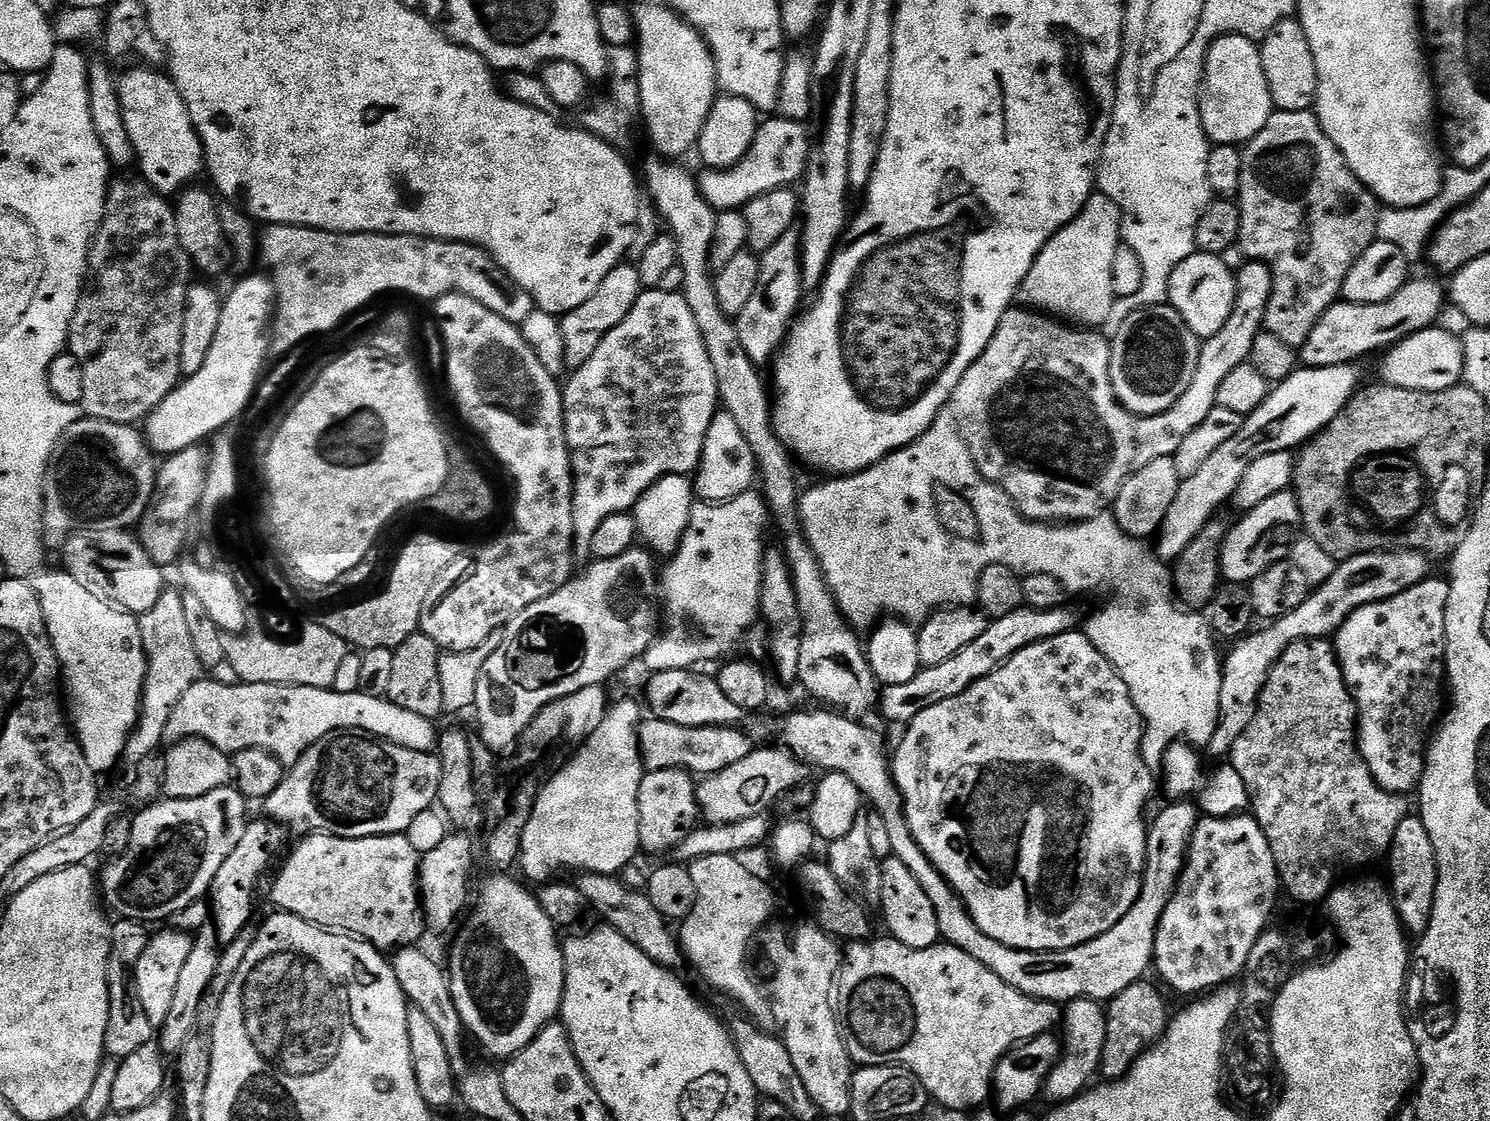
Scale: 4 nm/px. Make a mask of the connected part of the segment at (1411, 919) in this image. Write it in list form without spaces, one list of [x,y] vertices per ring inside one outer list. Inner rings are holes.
[[[1410,814],[1405,820],[1398,822],[1398,830],[1394,830],[1394,842],[1388,850],[1386,863],[1388,872],[1392,875],[1392,901],[1396,903],[1396,912],[1400,916],[1400,921],[1404,923],[1404,931],[1419,938],[1430,926],[1440,873],[1434,854],[1434,842],[1430,842],[1430,834],[1427,833],[1419,815]]]

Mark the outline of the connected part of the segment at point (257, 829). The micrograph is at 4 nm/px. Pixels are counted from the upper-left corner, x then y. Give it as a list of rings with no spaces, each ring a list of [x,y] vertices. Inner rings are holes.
[[[267,818],[249,819],[246,830],[238,846],[222,862],[214,882],[208,887],[207,899],[210,901],[210,923],[216,928],[216,941],[222,946],[234,942],[242,930],[253,923],[252,911],[256,908],[256,891],[260,888],[260,879],[264,871],[272,864],[276,855],[281,855],[280,847],[284,844],[286,832],[276,821]],[[280,852],[280,853],[279,853]]]

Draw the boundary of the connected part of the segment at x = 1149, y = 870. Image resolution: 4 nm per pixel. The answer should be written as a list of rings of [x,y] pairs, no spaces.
[[[835,710],[820,711],[824,712],[790,713],[780,724],[779,743],[813,769],[846,774],[846,778],[858,786],[861,797],[866,798],[867,803],[868,800],[872,803],[871,811],[878,813],[882,822],[886,822],[892,856],[900,860],[902,866],[910,870],[910,874],[914,874],[918,886],[922,886],[926,898],[930,898],[934,914],[938,914],[938,930],[943,943],[952,944],[958,950],[970,954],[970,958],[982,962],[982,966],[986,966],[990,974],[998,974],[1006,986],[1014,986],[1014,990],[1035,1000],[1048,1000],[1051,1004],[1061,1006],[1073,1000],[1113,1000],[1122,994],[1122,990],[1126,990],[1126,986],[1134,986],[1134,982],[1149,975],[1154,964],[1156,935],[1162,914],[1180,880],[1184,862],[1188,859],[1188,843],[1192,840],[1198,819],[1195,803],[1168,802],[1153,820],[1151,817],[1147,825],[1146,866],[1140,893],[1118,926],[1110,926],[1106,934],[1090,942],[1082,942],[1082,946],[1077,948],[1045,952],[1018,950],[998,942],[998,938],[990,938],[990,934],[976,925],[968,913],[968,907],[964,905],[964,899],[950,887],[947,878],[936,869],[934,862],[930,862],[922,846],[918,846],[904,813],[904,795],[892,777],[890,756],[884,753],[879,734]]]

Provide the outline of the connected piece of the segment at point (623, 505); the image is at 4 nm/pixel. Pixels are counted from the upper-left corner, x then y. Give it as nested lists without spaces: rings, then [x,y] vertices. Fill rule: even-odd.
[[[659,290],[641,291],[638,302],[634,302],[634,310],[630,310],[630,314],[626,314],[626,318],[622,318],[622,322],[618,326],[614,326],[614,330],[610,330],[610,334],[606,334],[606,338],[602,338],[602,346],[598,346],[598,350],[594,350],[594,354],[590,358],[590,362],[586,362],[586,366],[575,369],[567,377],[568,385],[563,385],[564,393],[564,433],[568,439],[568,452],[572,455],[572,493],[574,494],[574,534],[576,535],[576,543],[574,545],[574,556],[577,561],[587,561],[592,556],[592,543],[594,542],[594,530],[598,530],[598,526],[602,526],[602,522],[606,522],[606,518],[610,518],[614,514],[622,514],[623,512],[631,513],[636,507],[638,498],[642,498],[642,494],[646,494],[646,490],[650,490],[650,486],[654,486],[654,482],[658,482],[663,476],[688,476],[695,473],[700,466],[702,458],[702,446],[706,442],[706,430],[710,430],[710,422],[715,418],[718,405],[720,404],[720,395],[718,394],[718,382],[714,382],[714,366],[710,362],[710,354],[706,354],[706,342],[702,342],[702,330],[698,330],[698,322],[694,322],[694,314],[690,314],[690,306],[686,306],[686,298],[683,291],[679,292],[662,292]]]

